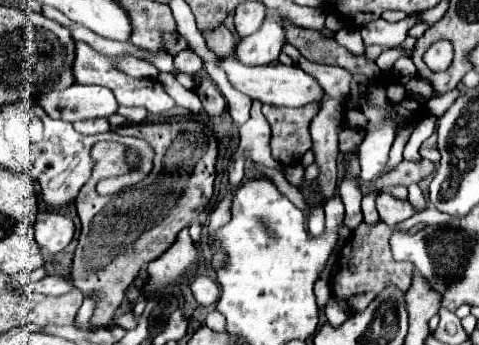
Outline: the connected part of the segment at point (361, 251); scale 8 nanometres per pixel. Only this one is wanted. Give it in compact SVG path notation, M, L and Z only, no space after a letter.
M383 220L377 224L365 224L361 222L347 244L341 248L337 254L337 264L339 270L335 272L333 278L329 278L329 286L333 292L335 300L349 300L355 294L365 294L365 292L375 292L379 294L387 286L395 284L401 292L407 292L413 280L413 264L411 262L395 262L389 246L389 238L393 234L393 228L387 226Z

